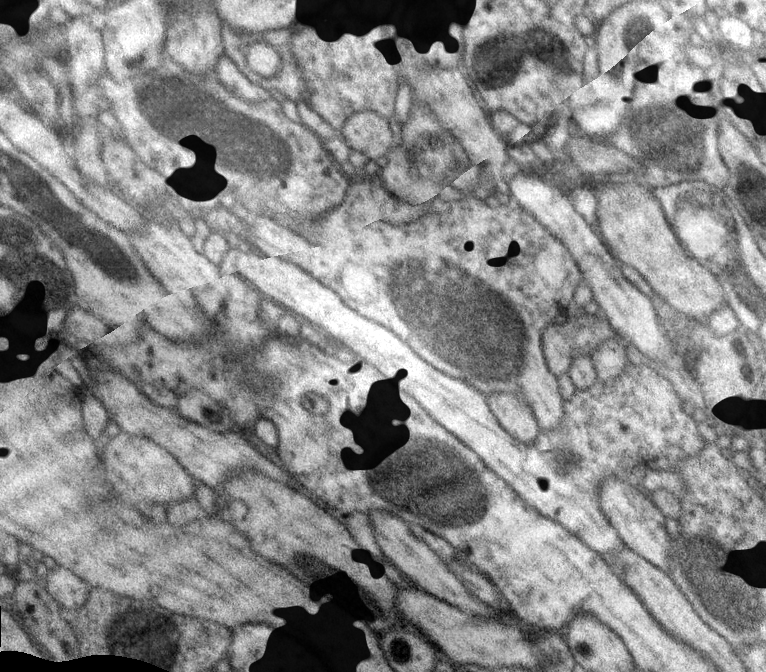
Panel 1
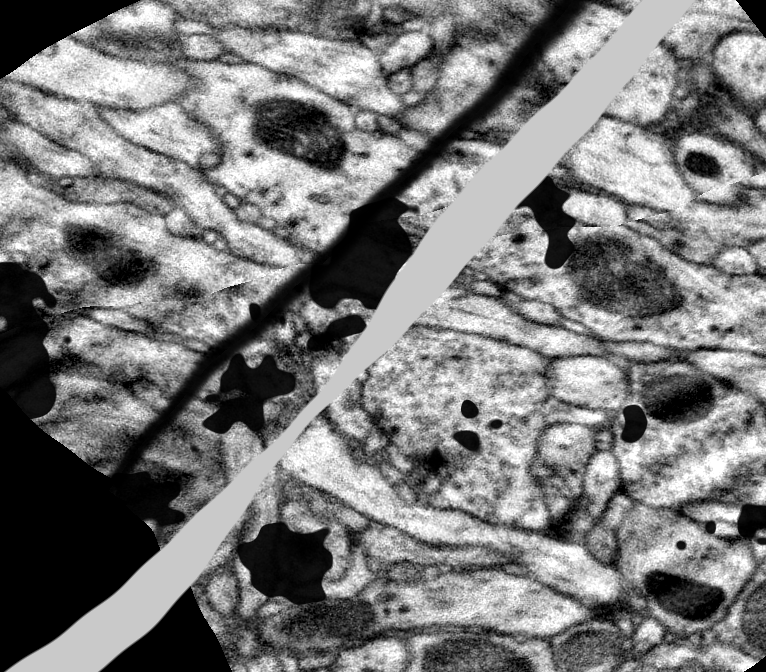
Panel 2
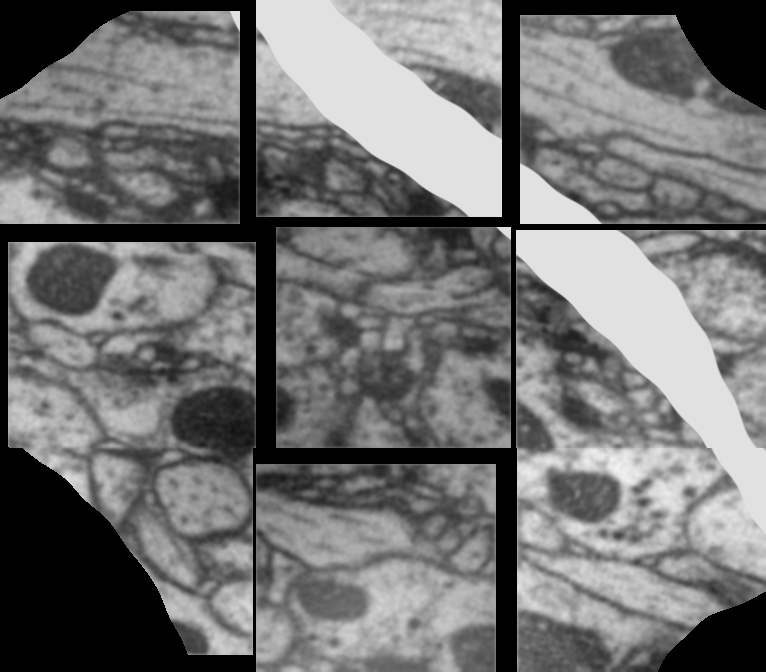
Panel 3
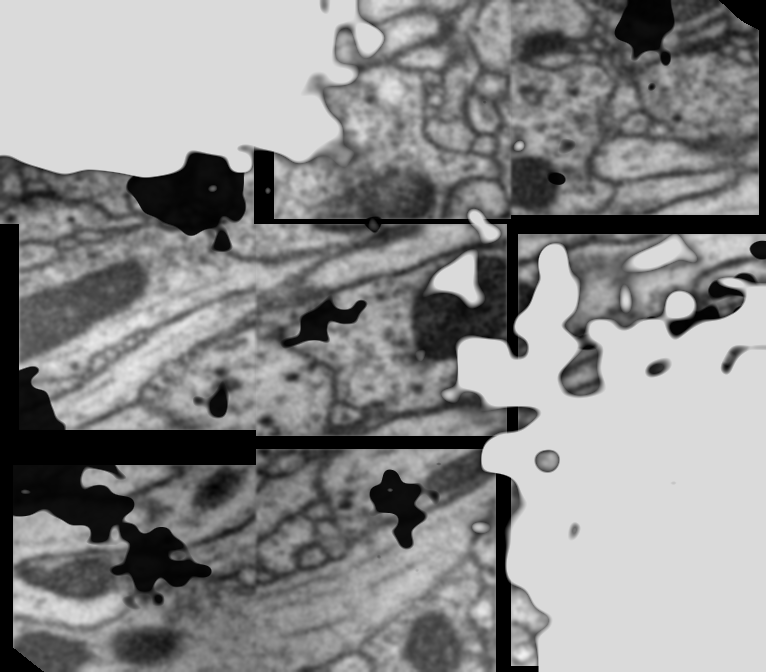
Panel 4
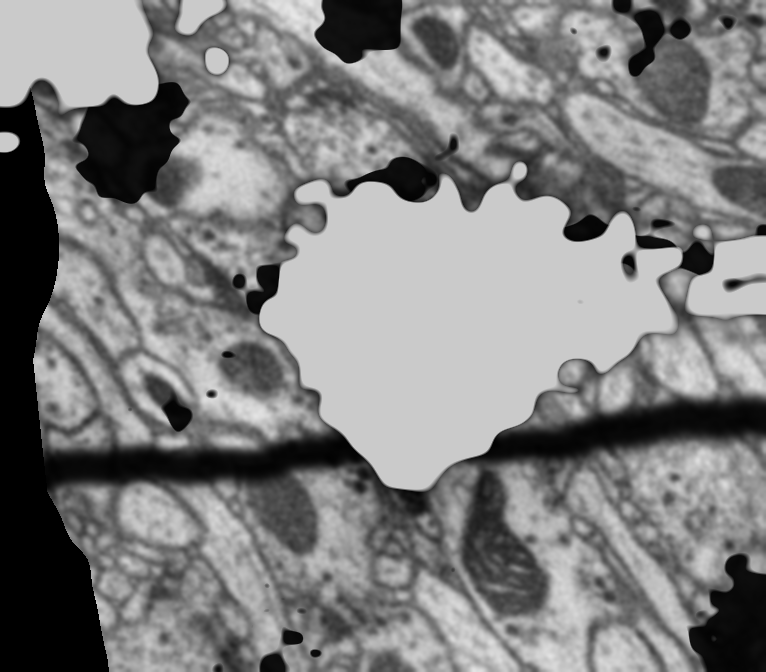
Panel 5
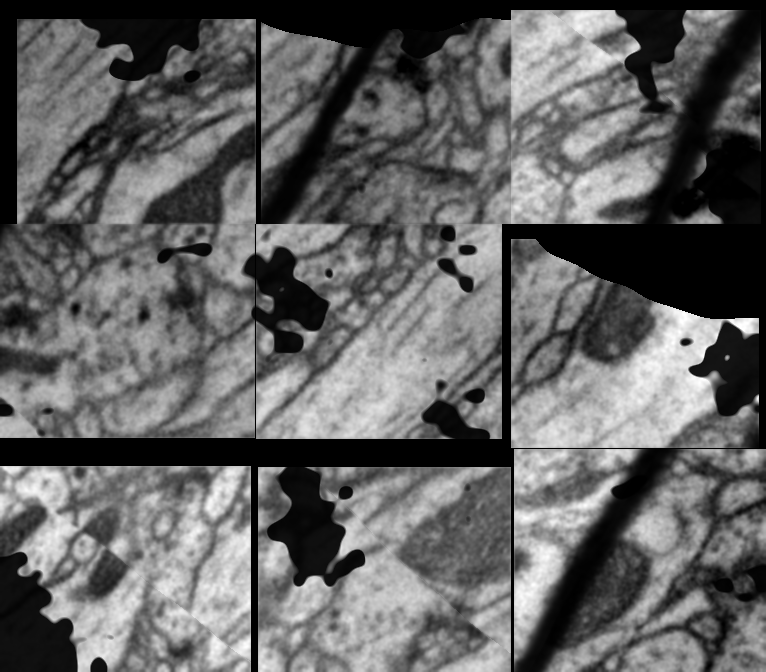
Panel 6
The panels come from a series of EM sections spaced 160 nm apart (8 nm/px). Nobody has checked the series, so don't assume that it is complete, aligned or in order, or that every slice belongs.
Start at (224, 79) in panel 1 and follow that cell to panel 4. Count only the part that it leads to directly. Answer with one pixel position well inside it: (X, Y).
(26, 256)

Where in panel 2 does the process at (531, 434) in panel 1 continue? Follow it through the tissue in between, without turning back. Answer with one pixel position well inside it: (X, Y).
(589, 380)

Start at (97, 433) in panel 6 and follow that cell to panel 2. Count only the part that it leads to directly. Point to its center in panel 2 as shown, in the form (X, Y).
(404, 52)

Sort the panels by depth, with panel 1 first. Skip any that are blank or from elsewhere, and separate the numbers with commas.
1, 4, 2, 5, 3, 6

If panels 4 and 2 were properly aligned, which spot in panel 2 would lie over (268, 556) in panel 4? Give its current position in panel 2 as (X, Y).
(377, 42)

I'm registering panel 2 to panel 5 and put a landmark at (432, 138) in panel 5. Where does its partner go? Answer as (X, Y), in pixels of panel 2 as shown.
(637, 503)

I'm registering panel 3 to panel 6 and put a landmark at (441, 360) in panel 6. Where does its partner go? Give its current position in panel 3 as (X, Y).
(261, 98)

